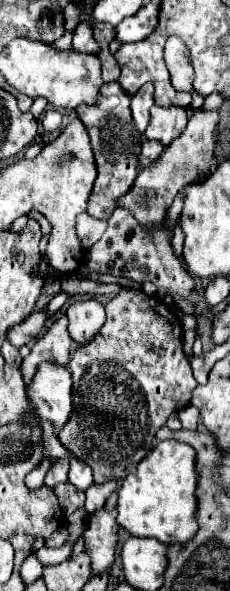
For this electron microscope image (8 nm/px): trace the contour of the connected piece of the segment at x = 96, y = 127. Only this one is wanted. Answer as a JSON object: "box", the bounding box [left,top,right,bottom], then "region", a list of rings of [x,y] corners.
{"box":[75,83,143,221],"region":[[[105,83],[93,105],[81,105],[75,111],[89,133],[93,155],[95,155],[95,165],[97,165],[97,179],[93,185],[93,193],[89,197],[87,213],[95,219],[107,221],[113,209],[117,207],[117,199],[125,195],[125,191],[133,187],[133,179],[137,179],[143,135],[133,125],[131,109],[129,109],[129,95],[121,91],[119,83]]]}

